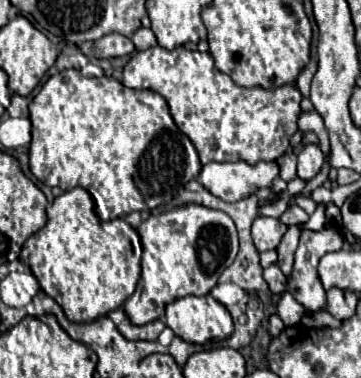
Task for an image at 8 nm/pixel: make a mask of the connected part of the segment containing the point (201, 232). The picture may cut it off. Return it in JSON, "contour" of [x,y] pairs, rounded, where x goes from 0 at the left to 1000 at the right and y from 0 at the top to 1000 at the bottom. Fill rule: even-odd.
{"contour":[[[512,540],[440,571],[413,571],[380,603],[396,646],[391,735],[341,820],[363,857],[396,862],[452,841],[457,810],[507,783],[568,783],[601,751],[612,720],[645,698],[662,656],[645,582],[612,561],[551,540]]]}

